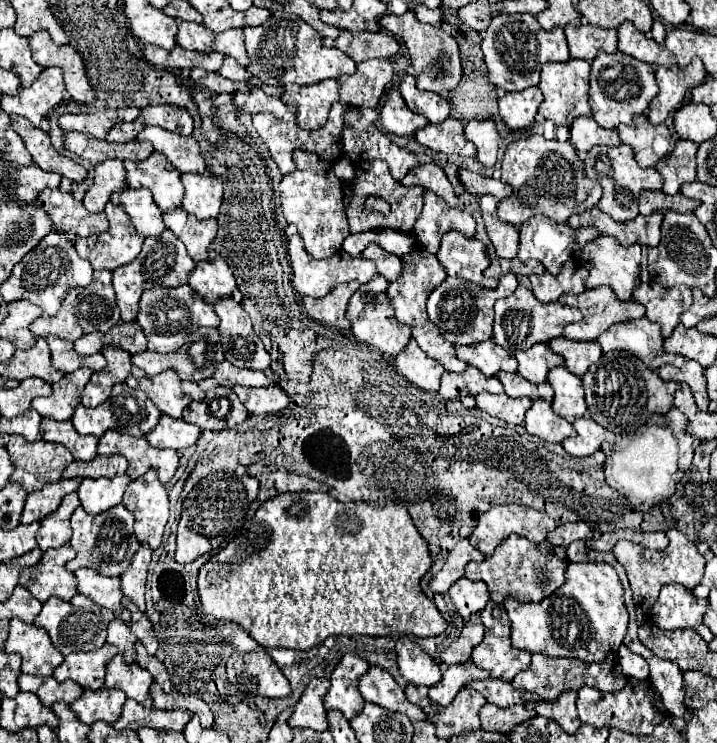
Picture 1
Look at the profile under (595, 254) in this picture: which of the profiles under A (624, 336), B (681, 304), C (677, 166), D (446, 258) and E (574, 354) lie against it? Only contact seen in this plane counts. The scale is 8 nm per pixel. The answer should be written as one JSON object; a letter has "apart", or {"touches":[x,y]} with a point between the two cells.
{"A":"apart","B":{"touches":[633,289]},"C":"apart","D":"apart","E":"apart"}

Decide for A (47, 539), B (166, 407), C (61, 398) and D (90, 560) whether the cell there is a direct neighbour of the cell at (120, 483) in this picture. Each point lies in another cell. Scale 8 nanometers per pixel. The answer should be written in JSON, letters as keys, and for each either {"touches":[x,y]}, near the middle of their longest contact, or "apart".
{"A":{"touches":[79,498]},"B":"apart","C":"apart","D":{"touches":[100,512]}}

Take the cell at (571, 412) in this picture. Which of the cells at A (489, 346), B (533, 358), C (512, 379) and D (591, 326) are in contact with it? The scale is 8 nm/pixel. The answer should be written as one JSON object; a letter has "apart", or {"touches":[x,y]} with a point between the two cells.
{"A":"apart","B":{"touches":[551,369]},"C":{"touches":[552,390]},"D":"apart"}

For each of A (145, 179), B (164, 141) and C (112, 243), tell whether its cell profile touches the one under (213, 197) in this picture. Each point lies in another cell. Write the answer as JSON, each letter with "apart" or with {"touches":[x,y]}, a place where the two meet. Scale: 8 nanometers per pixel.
{"A":{"touches":[184,190]},"B":{"touches":[194,172]},"C":"apart"}

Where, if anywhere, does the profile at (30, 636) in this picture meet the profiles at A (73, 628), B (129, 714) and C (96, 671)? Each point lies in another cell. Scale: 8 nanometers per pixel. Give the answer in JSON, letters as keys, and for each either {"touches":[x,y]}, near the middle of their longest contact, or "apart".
{"A":{"touches":[49,638]},"B":"apart","C":{"touches":[57,666]}}

